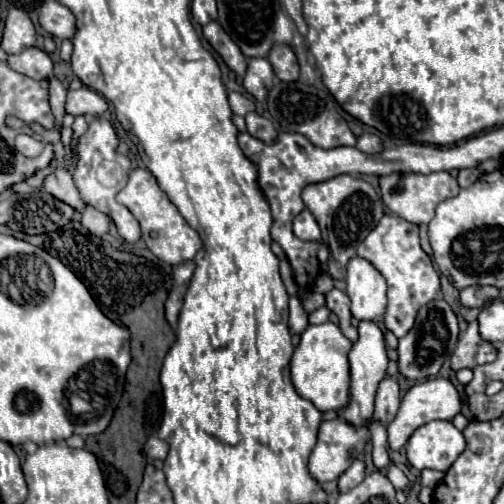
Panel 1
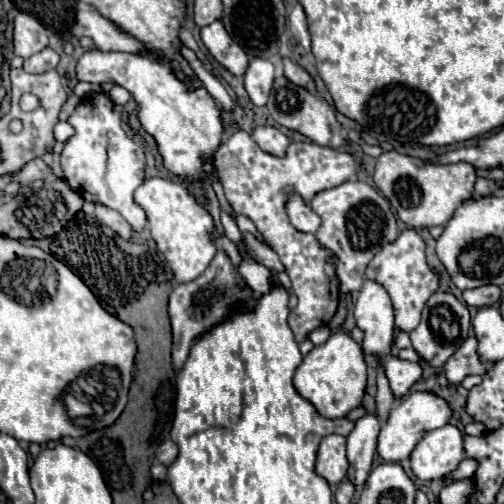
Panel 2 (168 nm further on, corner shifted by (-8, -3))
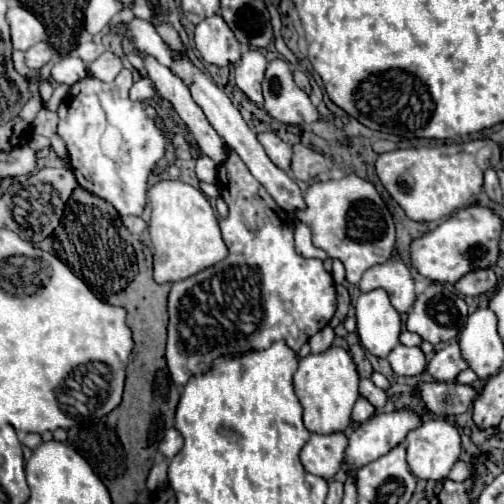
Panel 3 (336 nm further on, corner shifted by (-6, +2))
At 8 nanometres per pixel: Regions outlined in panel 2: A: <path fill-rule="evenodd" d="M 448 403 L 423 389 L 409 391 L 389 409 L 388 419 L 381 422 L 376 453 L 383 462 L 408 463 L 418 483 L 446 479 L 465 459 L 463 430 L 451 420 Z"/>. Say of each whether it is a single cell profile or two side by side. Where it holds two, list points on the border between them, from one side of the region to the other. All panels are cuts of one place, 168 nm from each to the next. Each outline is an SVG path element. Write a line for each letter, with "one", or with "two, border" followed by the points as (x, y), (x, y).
A: two, border (451, 421), (428, 432), (415, 445), (409, 454), (407, 462)

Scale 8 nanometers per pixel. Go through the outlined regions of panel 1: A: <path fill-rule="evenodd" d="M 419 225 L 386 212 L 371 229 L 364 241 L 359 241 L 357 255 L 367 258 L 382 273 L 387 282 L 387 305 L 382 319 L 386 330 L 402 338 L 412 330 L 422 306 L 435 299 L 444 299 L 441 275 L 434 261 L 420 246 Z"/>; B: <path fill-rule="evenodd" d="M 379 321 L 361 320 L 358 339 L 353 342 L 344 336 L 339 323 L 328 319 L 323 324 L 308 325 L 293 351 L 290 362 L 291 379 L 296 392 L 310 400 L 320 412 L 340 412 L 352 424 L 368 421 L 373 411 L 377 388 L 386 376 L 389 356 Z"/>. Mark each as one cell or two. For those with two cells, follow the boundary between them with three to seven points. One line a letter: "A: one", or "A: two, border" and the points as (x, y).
A: one
B: two, border (353, 343), (347, 354), (350, 374), (350, 397), (348, 403), (339, 411)

